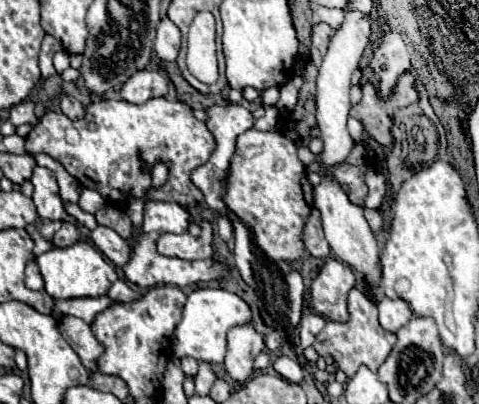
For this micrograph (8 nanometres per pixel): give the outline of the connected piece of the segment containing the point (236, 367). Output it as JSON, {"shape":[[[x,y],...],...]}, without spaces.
{"shape":[[[250,323],[232,327],[228,331],[228,351],[224,361],[228,375],[238,383],[248,381],[252,377],[252,363],[262,351],[262,335]]]}

